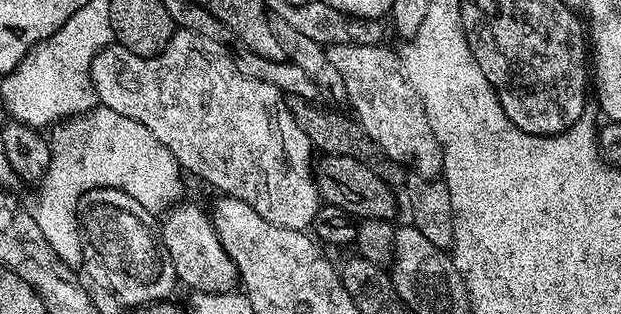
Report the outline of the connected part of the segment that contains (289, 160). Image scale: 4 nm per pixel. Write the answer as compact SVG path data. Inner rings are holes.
M178 28L167 43L164 53L156 53L153 57L140 57L127 51L127 47L116 43L108 45L106 49L99 51L99 55L95 55L89 74L93 80L93 90L97 92L98 102L104 108L119 111L119 115L127 115L127 119L135 119L135 123L143 123L143 127L147 127L147 131L151 131L151 135L155 135L155 139L159 139L159 143L163 143L163 147L167 147L167 151L171 151L171 155L175 155L175 159L186 174L194 173L199 180L214 185L218 189L216 191L218 194L243 199L243 203L255 207L255 211L259 211L259 215L263 215L263 219L267 219L267 223L275 223L279 227L287 227L288 229L308 230L316 219L317 210L323 205L313 174L315 169L313 145L307 139L307 135L303 135L303 127L299 127L299 123L295 123L289 110L286 94L271 87L271 83L263 83L259 79L248 77L244 68L229 53L232 52L226 46L215 43L198 33Z

